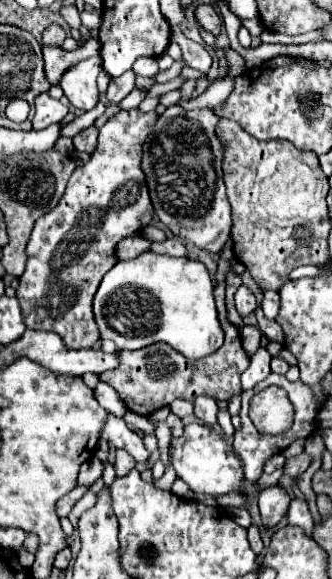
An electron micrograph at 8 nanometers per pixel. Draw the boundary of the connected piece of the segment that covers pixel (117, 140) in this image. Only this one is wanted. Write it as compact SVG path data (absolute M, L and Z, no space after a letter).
M155 111L115 113L99 129L99 143L89 163L73 171L59 205L39 217L31 231L27 267L17 289L23 321L27 329L61 335L67 349L91 349L99 339L93 319L93 295L103 275L117 261L115 245L123 237L145 229L153 217L143 171L139 171L139 155L155 119Z

